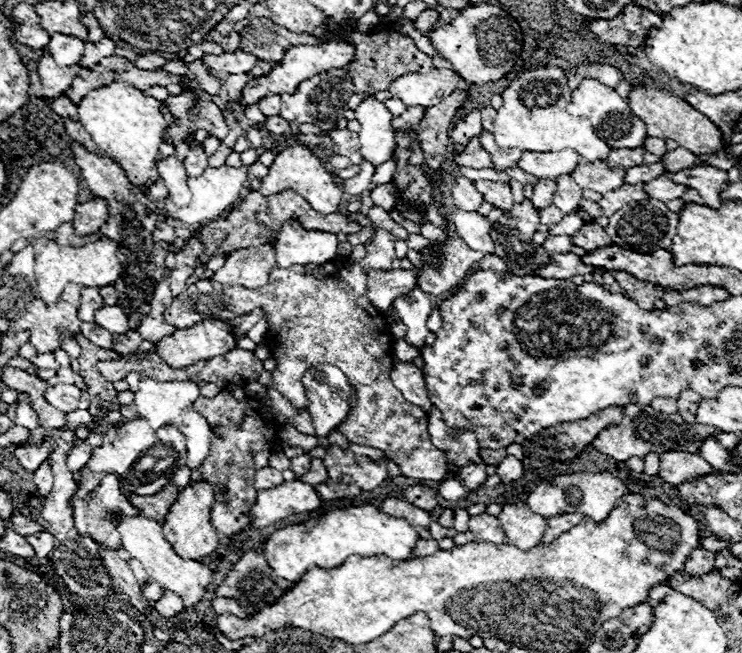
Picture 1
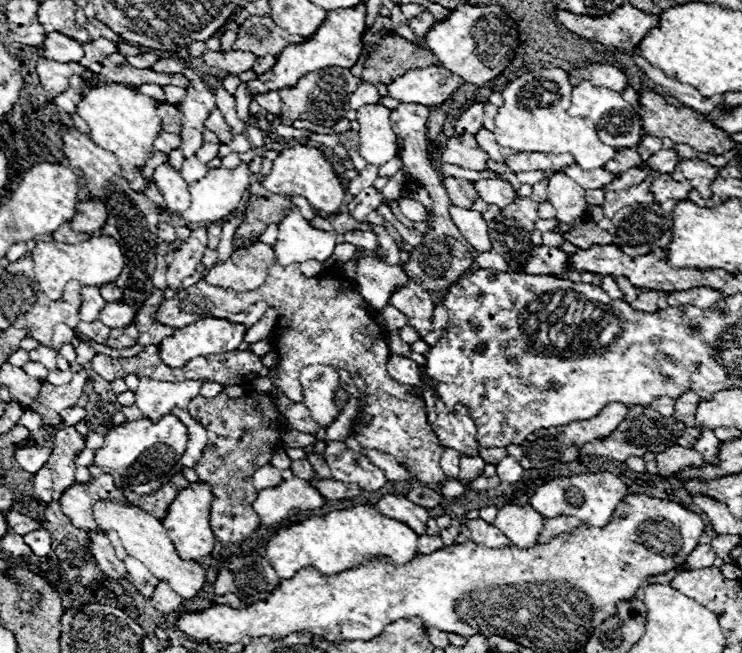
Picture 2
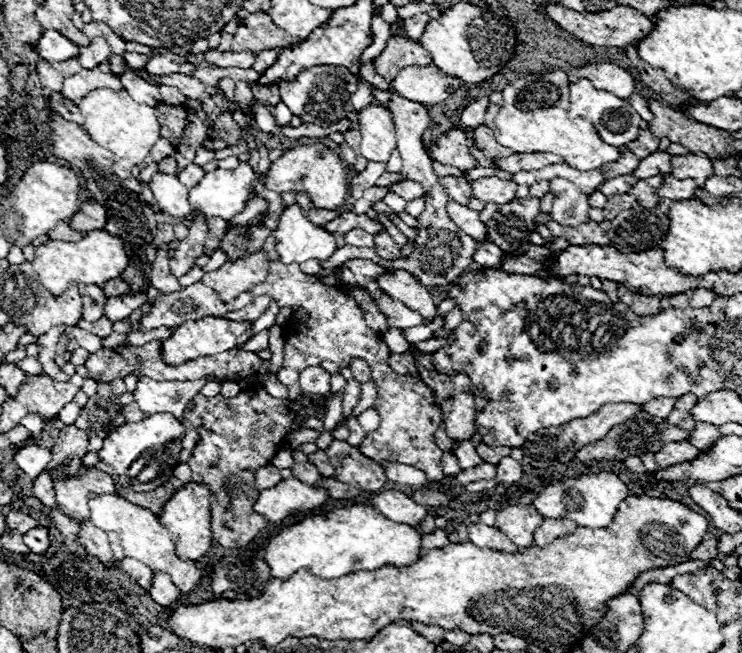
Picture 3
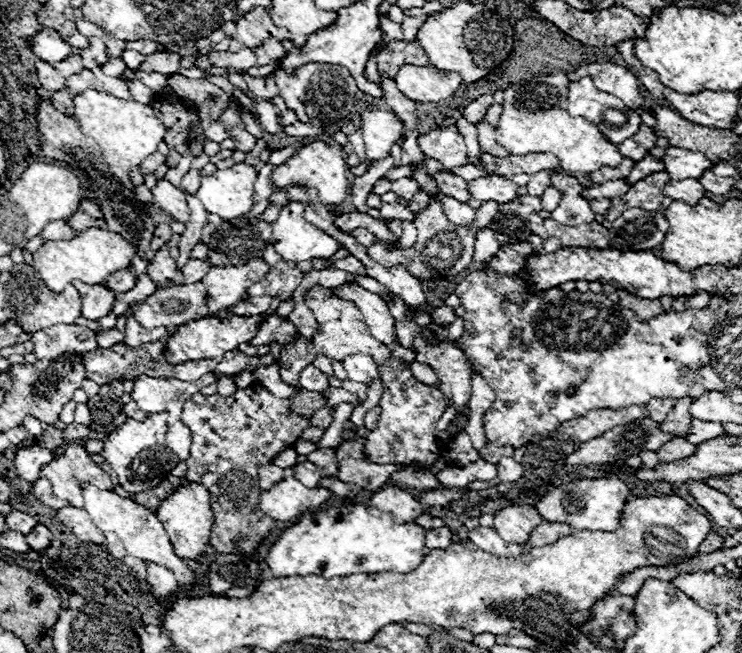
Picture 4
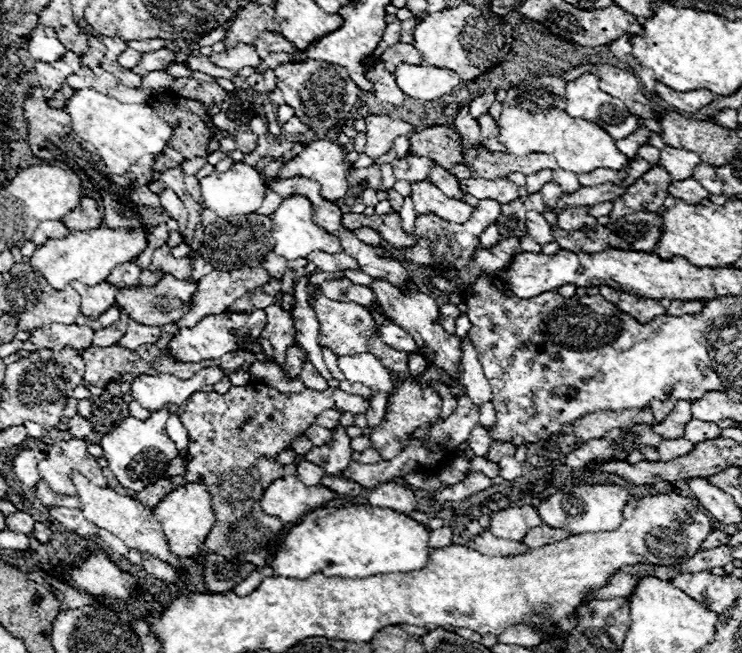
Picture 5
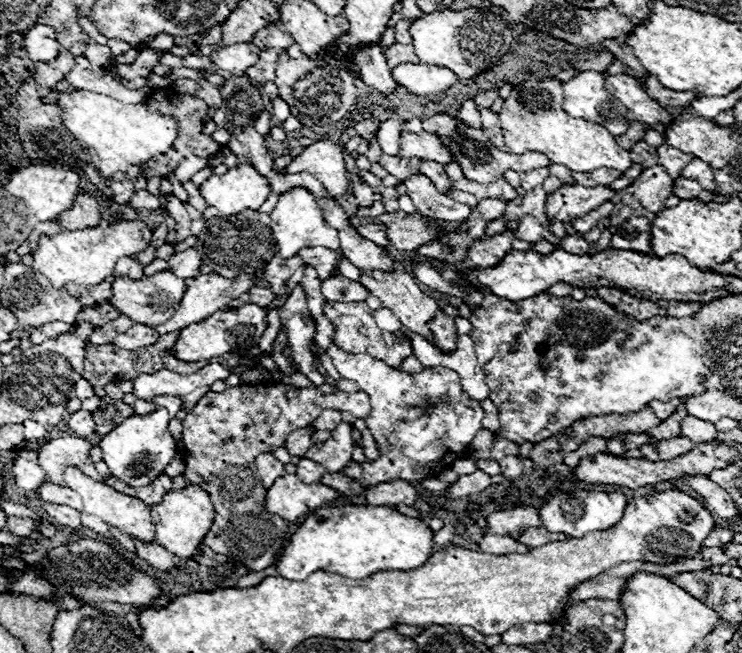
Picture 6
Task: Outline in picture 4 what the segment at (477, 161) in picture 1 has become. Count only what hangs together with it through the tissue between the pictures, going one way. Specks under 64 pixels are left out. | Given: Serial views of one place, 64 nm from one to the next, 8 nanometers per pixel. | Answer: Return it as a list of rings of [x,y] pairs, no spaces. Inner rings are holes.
[[[448,126],[444,130],[434,130],[434,132],[422,134],[418,138],[418,146],[428,158],[442,162],[446,168],[456,168],[456,166],[468,164],[466,144],[456,126]]]

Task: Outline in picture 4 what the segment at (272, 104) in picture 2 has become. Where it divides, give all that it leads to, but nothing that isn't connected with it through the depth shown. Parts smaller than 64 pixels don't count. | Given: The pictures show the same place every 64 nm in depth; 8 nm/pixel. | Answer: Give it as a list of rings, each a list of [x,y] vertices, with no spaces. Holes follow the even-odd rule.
[[[244,76],[250,92],[262,100],[272,100],[274,96],[278,96],[278,86],[274,82],[272,76],[266,78],[252,78],[252,76]]]

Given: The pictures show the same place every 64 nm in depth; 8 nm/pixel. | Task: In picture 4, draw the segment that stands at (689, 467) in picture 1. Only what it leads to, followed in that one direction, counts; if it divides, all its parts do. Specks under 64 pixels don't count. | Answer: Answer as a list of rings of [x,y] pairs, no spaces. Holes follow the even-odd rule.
[[[674,438],[674,440],[666,442],[656,454],[658,454],[660,464],[668,464],[668,462],[674,462],[674,460],[688,458],[694,452],[696,452],[696,446],[690,444],[686,438]]]

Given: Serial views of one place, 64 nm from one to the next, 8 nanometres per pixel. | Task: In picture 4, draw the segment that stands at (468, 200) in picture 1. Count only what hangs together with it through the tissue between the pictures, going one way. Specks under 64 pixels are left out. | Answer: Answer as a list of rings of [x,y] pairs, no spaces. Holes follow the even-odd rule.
[[[438,172],[438,174],[434,174],[434,178],[436,178],[436,184],[442,194],[452,196],[458,202],[468,202],[470,194],[468,194],[466,182],[460,176],[454,176],[450,172]]]

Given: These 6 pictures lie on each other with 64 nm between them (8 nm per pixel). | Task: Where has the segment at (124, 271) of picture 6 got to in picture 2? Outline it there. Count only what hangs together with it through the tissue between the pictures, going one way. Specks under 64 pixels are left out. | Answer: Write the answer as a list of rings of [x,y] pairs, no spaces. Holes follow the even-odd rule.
[[[108,284],[108,286],[100,286],[100,294],[106,302],[116,302],[122,298],[122,290],[116,284]]]

